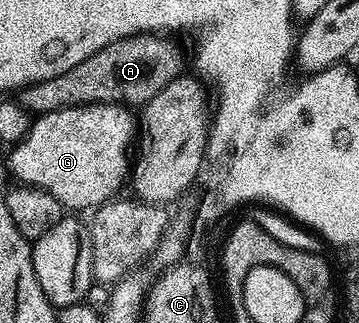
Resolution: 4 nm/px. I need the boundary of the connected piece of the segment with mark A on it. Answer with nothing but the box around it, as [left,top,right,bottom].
[18,34,182,117]

